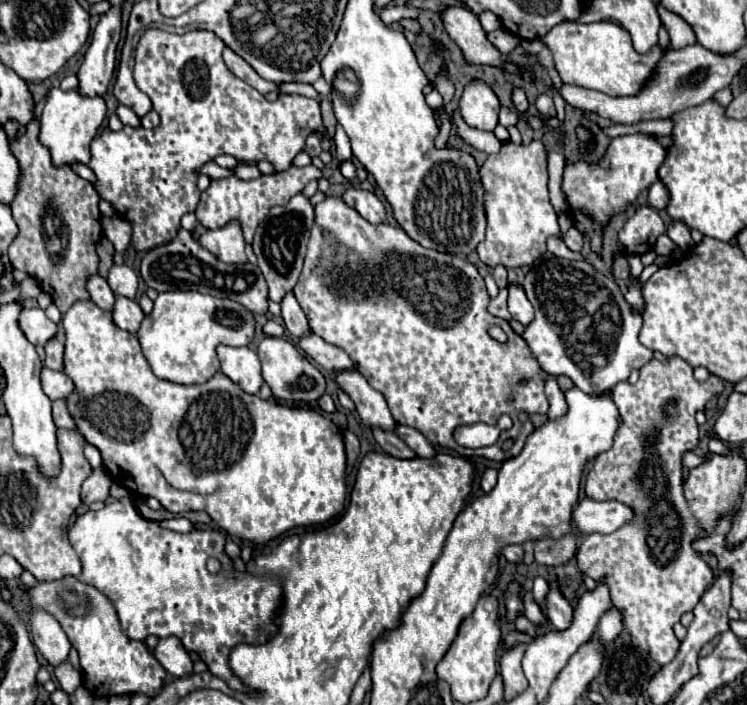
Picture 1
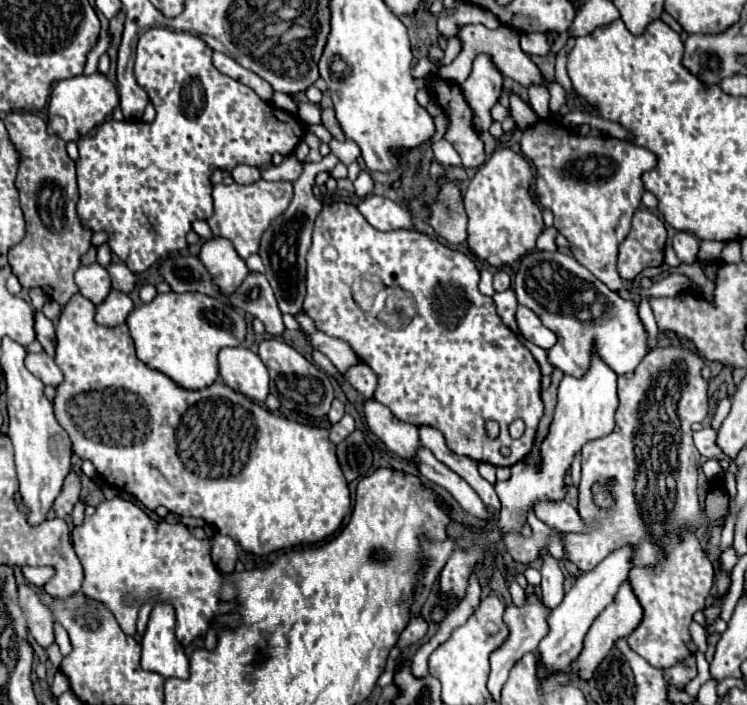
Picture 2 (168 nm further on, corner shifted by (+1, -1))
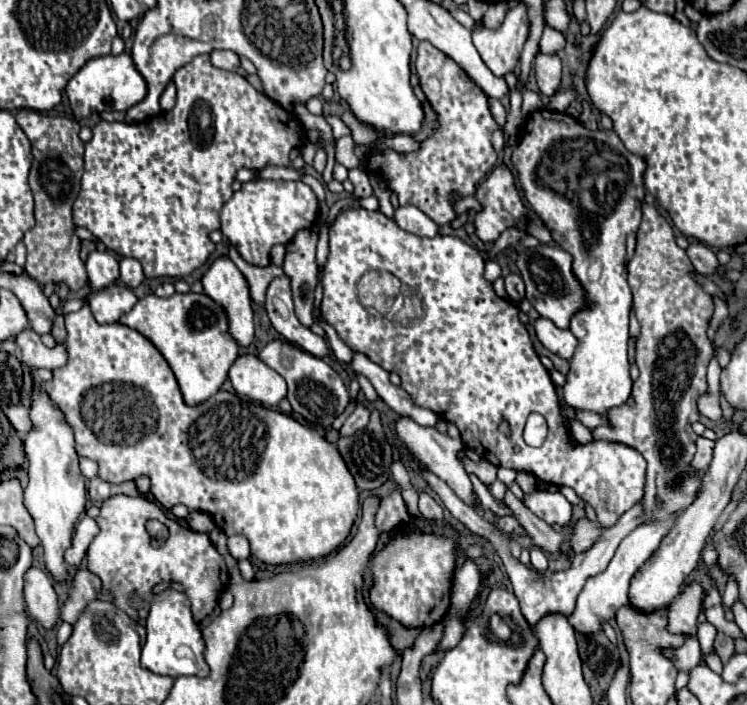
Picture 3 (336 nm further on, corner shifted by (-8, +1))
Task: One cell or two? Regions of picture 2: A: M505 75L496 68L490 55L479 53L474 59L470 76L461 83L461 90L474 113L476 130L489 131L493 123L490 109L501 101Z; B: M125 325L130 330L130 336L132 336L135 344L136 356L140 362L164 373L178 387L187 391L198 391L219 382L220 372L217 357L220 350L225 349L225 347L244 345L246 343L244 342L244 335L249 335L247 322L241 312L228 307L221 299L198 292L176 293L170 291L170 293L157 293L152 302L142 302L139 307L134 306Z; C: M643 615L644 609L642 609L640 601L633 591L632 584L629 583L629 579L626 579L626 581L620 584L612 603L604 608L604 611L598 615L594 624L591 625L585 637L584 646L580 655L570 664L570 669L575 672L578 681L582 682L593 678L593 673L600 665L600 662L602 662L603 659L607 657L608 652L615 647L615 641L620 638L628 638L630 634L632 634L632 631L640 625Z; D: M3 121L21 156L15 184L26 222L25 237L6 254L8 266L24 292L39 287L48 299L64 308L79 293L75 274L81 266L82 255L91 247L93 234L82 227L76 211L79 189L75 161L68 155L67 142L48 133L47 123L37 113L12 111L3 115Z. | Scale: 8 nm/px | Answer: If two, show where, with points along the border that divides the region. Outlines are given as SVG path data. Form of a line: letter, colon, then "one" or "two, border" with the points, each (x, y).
A: one
B: one
C: one
D: one

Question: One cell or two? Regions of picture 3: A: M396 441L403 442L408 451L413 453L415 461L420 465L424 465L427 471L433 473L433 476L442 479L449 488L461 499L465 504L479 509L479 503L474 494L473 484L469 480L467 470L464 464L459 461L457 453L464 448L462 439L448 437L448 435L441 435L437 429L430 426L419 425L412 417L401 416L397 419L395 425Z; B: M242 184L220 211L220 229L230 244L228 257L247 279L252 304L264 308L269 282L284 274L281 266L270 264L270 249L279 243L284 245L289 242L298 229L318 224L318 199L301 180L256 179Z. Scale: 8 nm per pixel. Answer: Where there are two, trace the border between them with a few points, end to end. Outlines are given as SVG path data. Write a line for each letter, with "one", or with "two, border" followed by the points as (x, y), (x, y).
A: one
B: two, border (230, 245), (245, 260), (252, 264), (270, 264)

